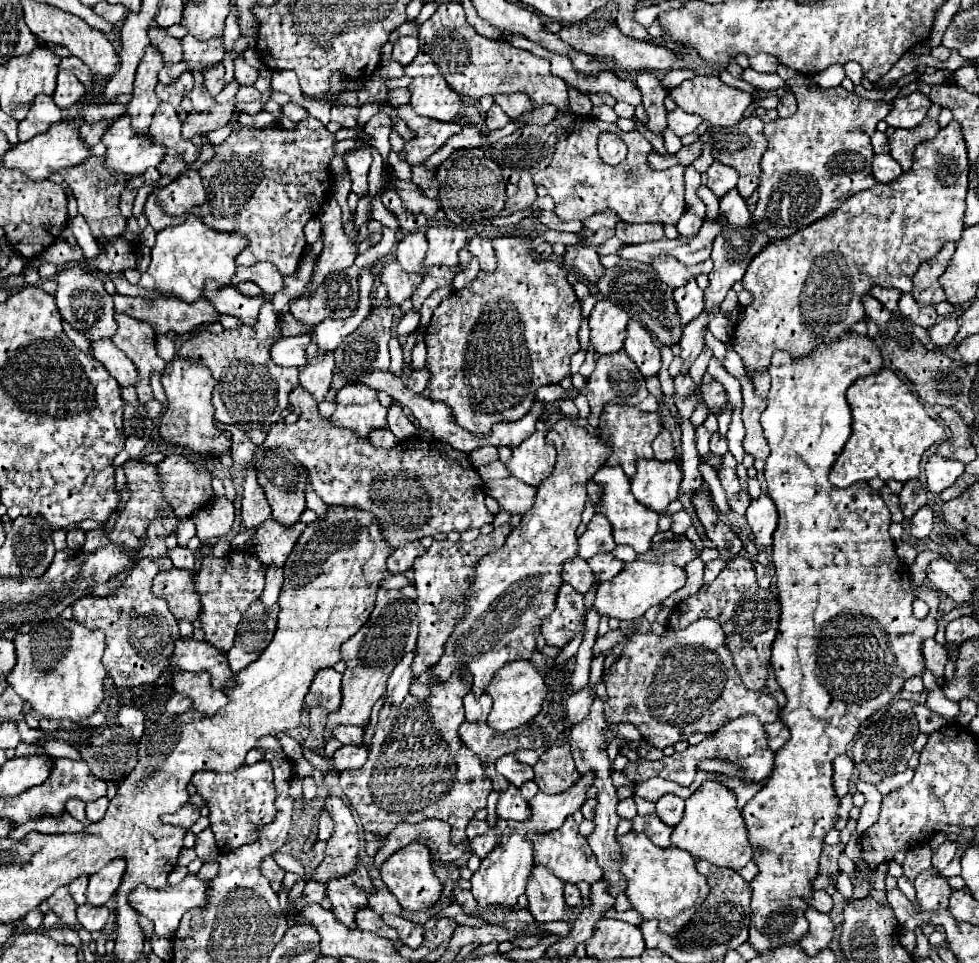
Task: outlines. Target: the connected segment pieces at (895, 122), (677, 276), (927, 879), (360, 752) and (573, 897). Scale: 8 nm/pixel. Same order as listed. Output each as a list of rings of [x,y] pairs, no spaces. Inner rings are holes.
[[[915,91],[907,97],[901,97],[893,103],[893,111],[887,115],[887,123],[891,127],[901,127],[901,129],[913,129],[917,127],[925,117],[931,107],[929,95],[923,95],[921,91]]]
[[[657,257],[657,259],[653,261],[653,269],[655,269],[657,275],[661,277],[661,281],[667,283],[669,287],[681,287],[681,285],[685,285],[691,277],[695,277],[695,275],[699,275],[699,273],[711,273],[713,263],[711,263],[711,259],[709,259],[709,261],[703,261],[701,265],[687,267],[687,265],[683,265],[681,261],[677,261],[675,257]]]
[[[929,869],[915,879],[915,889],[917,889],[917,905],[921,911],[941,911],[947,909],[951,887],[945,877],[941,877],[935,869]]]
[[[343,745],[341,749],[335,751],[331,757],[331,765],[343,773],[351,769],[359,769],[367,759],[367,747],[355,747],[355,745]]]
[[[565,883],[565,903],[567,903],[567,907],[581,907],[583,905],[583,897],[581,897],[581,891],[577,885]]]

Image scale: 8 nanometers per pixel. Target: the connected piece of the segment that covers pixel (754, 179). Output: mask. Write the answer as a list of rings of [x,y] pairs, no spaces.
[[[751,115],[741,119],[737,125],[733,127],[725,127],[725,129],[717,129],[713,131],[713,157],[725,165],[731,165],[733,169],[737,169],[739,173],[739,183],[737,183],[737,191],[743,199],[749,199],[751,193],[757,189],[759,185],[759,177],[761,177],[761,157],[767,149],[767,139],[763,133],[763,123]]]

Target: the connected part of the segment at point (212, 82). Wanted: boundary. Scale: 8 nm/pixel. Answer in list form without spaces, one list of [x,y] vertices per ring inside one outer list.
[[[221,63],[217,67],[211,67],[211,69],[205,71],[205,89],[211,97],[215,97],[225,87],[223,73],[225,73],[225,69],[221,67]]]

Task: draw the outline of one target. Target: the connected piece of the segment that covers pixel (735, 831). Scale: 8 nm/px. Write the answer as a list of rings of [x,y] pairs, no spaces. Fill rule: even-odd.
[[[705,781],[687,801],[681,823],[673,829],[671,843],[689,851],[695,859],[705,859],[717,867],[729,867],[741,871],[751,861],[751,845],[747,841],[747,829],[737,809],[737,799],[731,789],[719,781]]]

